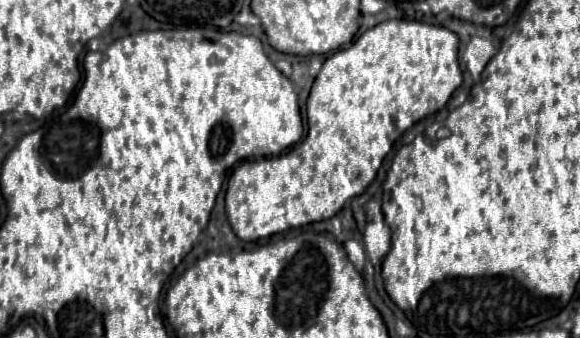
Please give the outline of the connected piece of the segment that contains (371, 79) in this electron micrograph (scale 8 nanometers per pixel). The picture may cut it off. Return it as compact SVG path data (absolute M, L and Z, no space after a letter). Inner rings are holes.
M387 19L367 29L349 47L327 57L307 99L307 137L283 155L243 161L229 177L225 207L235 235L243 241L257 241L289 227L323 221L337 215L351 197L361 195L375 179L395 139L419 119L445 107L451 93L461 85L457 49L457 35L445 27Z

